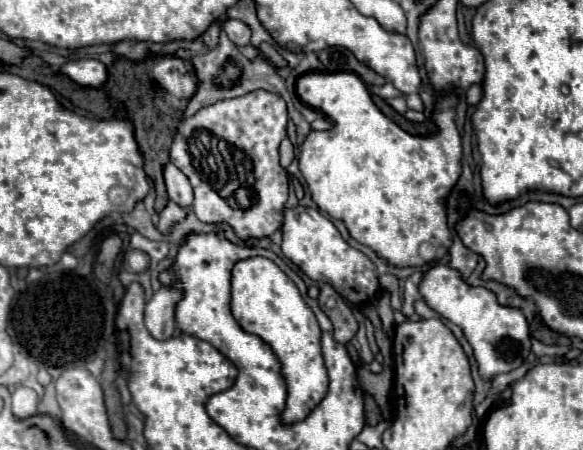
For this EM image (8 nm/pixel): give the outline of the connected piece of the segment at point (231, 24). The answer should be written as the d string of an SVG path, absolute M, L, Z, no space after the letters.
M227 17L223 21L223 31L227 33L227 37L235 43L235 45L247 45L251 39L251 27L239 19L231 19Z

